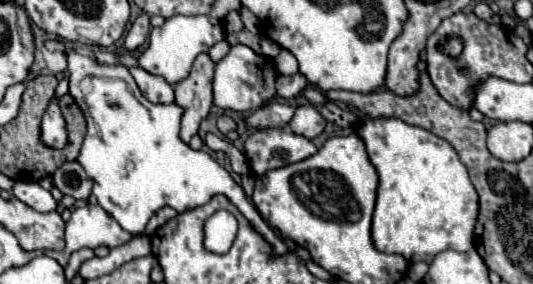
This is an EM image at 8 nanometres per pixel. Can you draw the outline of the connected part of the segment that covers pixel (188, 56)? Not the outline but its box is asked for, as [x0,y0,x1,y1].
[138,16,224,84]

